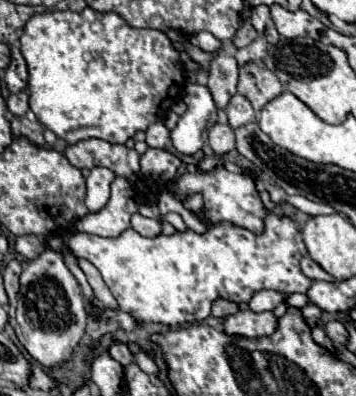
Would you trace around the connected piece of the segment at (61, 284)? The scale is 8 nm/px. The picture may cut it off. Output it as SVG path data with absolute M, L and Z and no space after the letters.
M43 250L35 260L29 260L21 272L21 288L17 292L17 338L25 350L45 368L71 358L73 348L85 334L87 312L79 282L69 272L59 252Z

